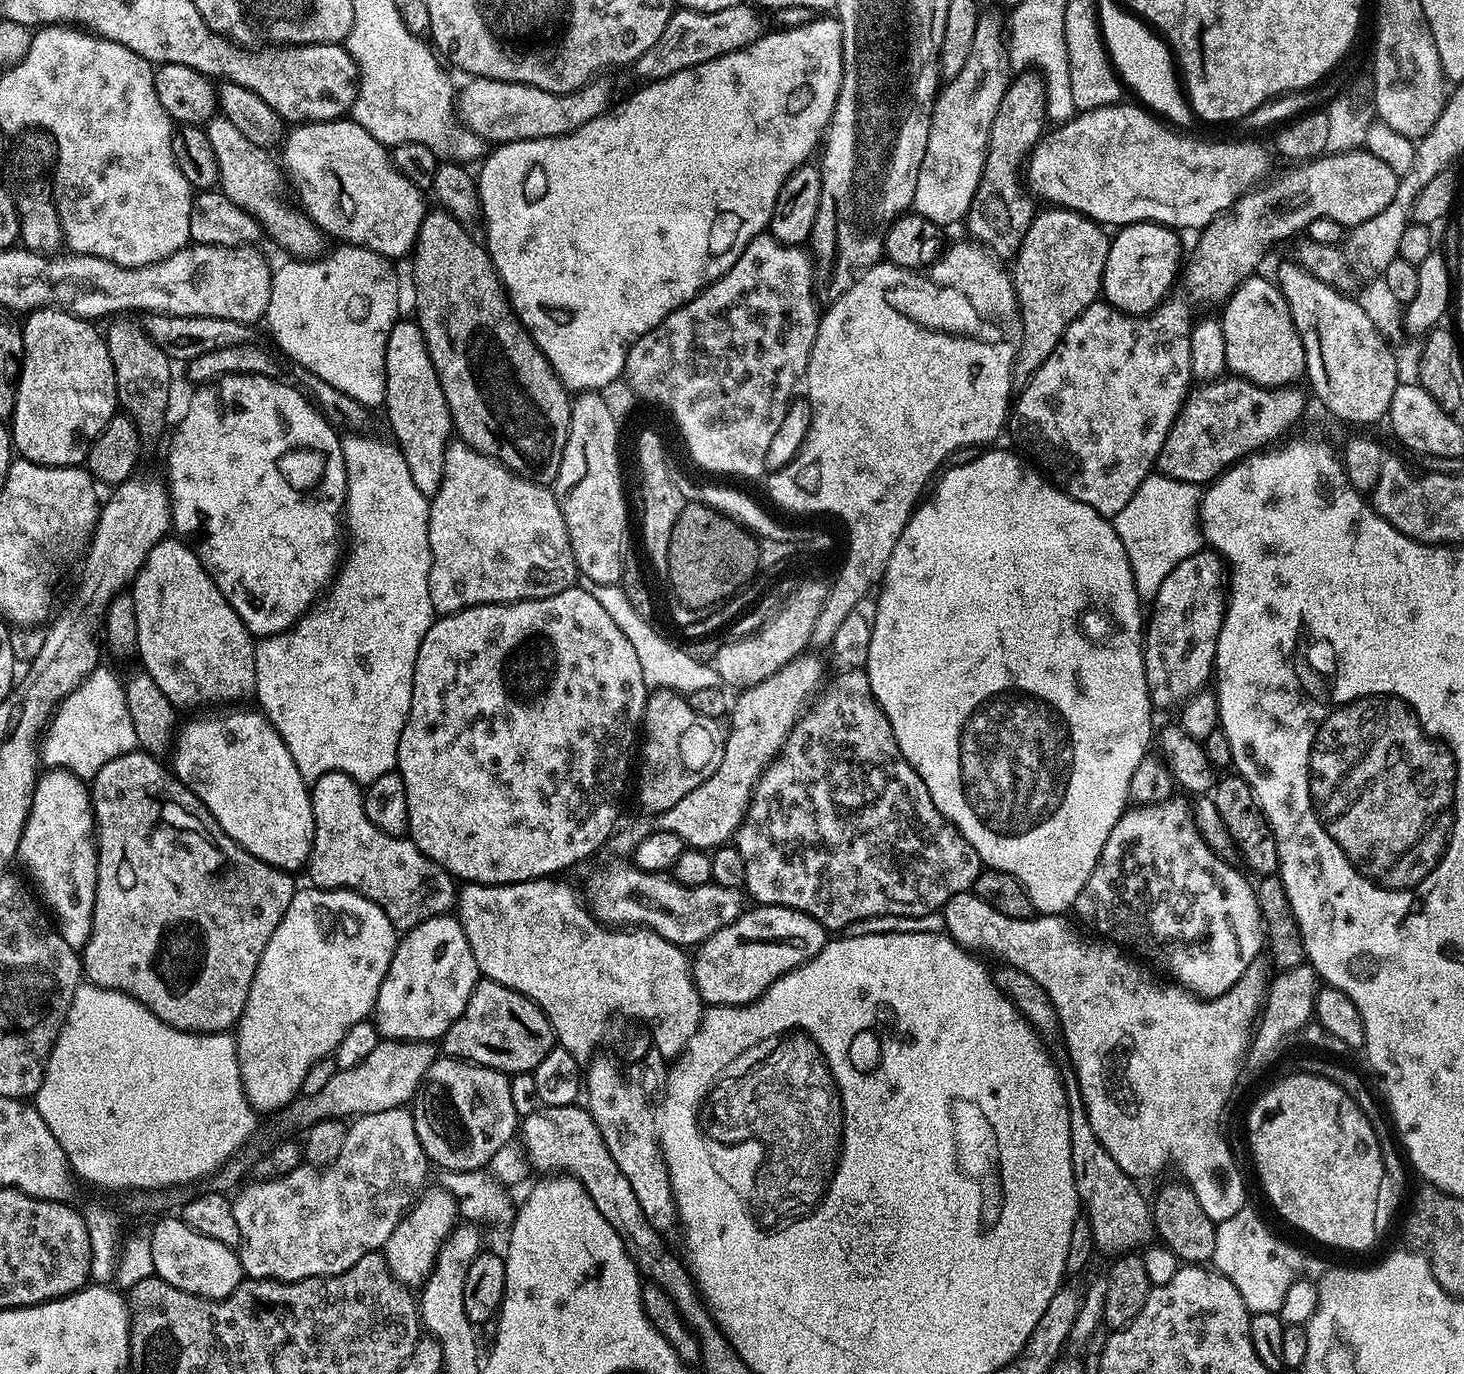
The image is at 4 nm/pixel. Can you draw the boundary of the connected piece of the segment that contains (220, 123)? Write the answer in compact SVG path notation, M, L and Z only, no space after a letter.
M222 114L208 121L206 131L210 146L214 146L214 154L218 158L219 191L228 195L230 202L249 212L260 223L263 235L269 236L278 247L285 248L289 257L306 261L323 257L326 252L325 233L303 207L295 208L288 204L284 197L286 176L281 165L272 161L273 153L262 146L254 146L254 142L250 142L250 138L246 138L246 134L242 134L242 130L236 129L234 122Z

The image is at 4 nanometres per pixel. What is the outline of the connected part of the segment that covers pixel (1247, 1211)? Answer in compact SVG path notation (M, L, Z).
M1246 1206L1237 1214L1234 1214L1234 1217L1221 1220L1217 1223L1215 1254L1212 1264L1221 1275L1230 1278L1230 1282L1233 1282L1234 1286L1238 1287L1238 1292L1242 1294L1243 1301L1246 1302L1249 1313L1279 1313L1290 1286L1303 1273L1301 1270L1304 1266L1304 1258L1294 1245L1274 1234L1262 1220L1261 1216L1252 1209L1252 1206Z

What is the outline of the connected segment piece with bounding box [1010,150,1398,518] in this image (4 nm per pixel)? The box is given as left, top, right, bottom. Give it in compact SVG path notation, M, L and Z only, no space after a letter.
M1367 150L1339 152L1336 155L1324 154L1319 158L1313 158L1291 168L1294 169L1286 173L1285 176L1280 176L1277 180L1269 179L1263 186L1257 186L1252 191L1247 192L1245 196L1239 196L1225 212L1218 213L1202 229L1197 235L1200 237L1196 240L1196 249L1193 250L1192 257L1189 258L1188 264L1186 260L1182 268L1184 289L1181 290L1180 296L1176 296L1177 294L1169 295L1164 303L1158 305L1155 310L1149 312L1146 316L1131 316L1130 313L1120 312L1119 309L1113 308L1107 302L1091 304L1089 308L1082 310L1082 314L1078 314L1078 318L1074 318L1074 322L1070 322L1070 326L1066 326L1066 330L1062 334L1058 346L1054 346L1050 358L1046 358L1046 362L1042 362L1042 366L1028 379L1028 383L1019 389L1014 400L1014 407L1010 412L1010 432L1012 428L1013 438L1037 460L1035 463L1043 469L1047 479L1051 480L1057 488L1062 489L1070 498L1090 506L1100 516L1114 518L1118 514L1118 510L1122 510L1122 506L1126 506L1126 502L1130 502L1130 498L1134 498L1134 490L1138 490L1138 486L1142 486L1142 482L1155 469L1156 459L1162 450L1162 442L1166 442L1166 434L1170 434L1170 426L1174 426L1176 415L1179 414L1184 401L1188 399L1190 385L1193 383L1192 371L1190 370L1190 336L1194 327L1192 304L1223 305L1224 301L1232 295L1232 291L1243 280L1249 280L1252 276L1257 275L1259 268L1256 267L1263 262L1268 248L1274 247L1279 240L1290 239L1289 241L1291 241L1297 234L1303 233L1308 224L1314 222L1314 218L1322 218L1323 216L1334 218L1334 222L1345 226L1361 224L1378 214L1382 214L1382 210L1386 210L1386 206L1390 206L1390 202L1396 193L1398 177L1394 174L1394 170L1390 170L1390 166L1386 166L1386 162L1374 158L1374 154L1370 154Z

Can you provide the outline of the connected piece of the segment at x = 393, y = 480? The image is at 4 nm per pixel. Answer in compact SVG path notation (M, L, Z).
M348 434L343 437L344 469L348 479L348 493L344 499L342 513L343 523L348 528L348 536L352 545L346 548L346 555L329 583L326 591L316 603L284 632L275 632L273 636L265 636L256 644L256 690L255 699L260 699L259 711L268 717L268 721L278 730L282 742L286 742L286 750L290 750L290 758L294 758L294 766L298 766L298 774L302 774L305 782L318 779L327 772L346 774L357 784L372 784L382 774L393 771L398 754L398 738L402 738L402 730L406 726L406 718L410 714L412 687L414 686L414 662L418 658L418 646L422 646L422 638L426 638L426 630L430 630L434 619L430 602L430 566L432 551L430 550L430 534L428 533L429 497L414 486L414 478L410 478L410 466L406 466L406 458L395 443L387 444L384 440L375 440L372 436Z

